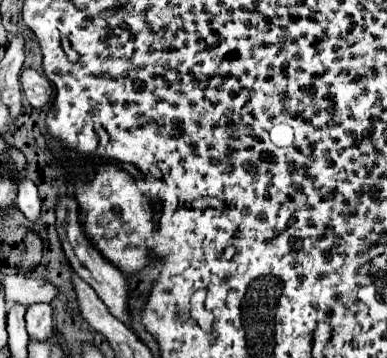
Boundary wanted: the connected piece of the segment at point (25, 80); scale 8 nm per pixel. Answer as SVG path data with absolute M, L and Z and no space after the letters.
M27 69L21 73L23 95L35 109L43 109L53 93L53 87L45 75L39 75L35 69Z

